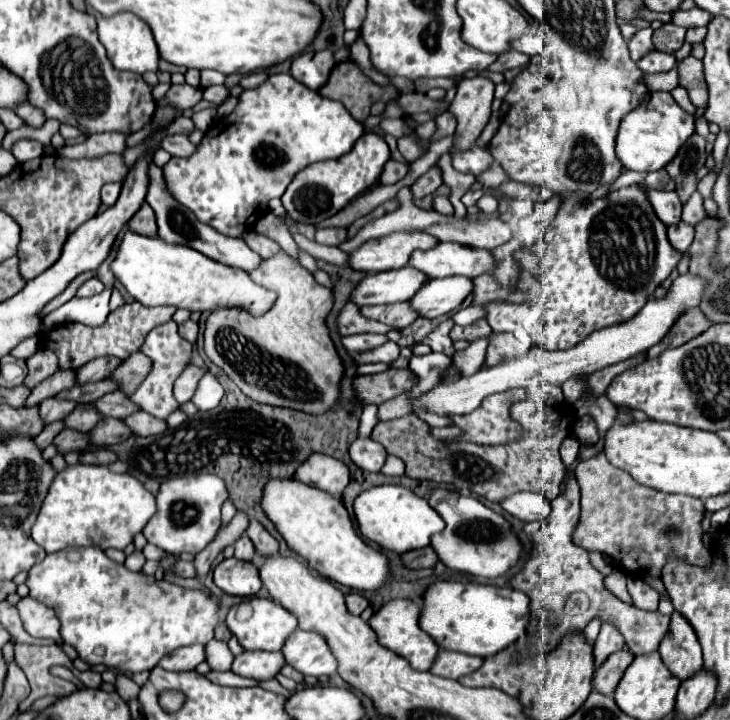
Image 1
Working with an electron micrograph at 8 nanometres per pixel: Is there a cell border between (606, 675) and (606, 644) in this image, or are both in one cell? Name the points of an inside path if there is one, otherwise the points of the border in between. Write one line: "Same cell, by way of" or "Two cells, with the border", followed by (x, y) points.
Two cells, with the border (596, 669), (601, 667), (612, 653), (626, 647)

